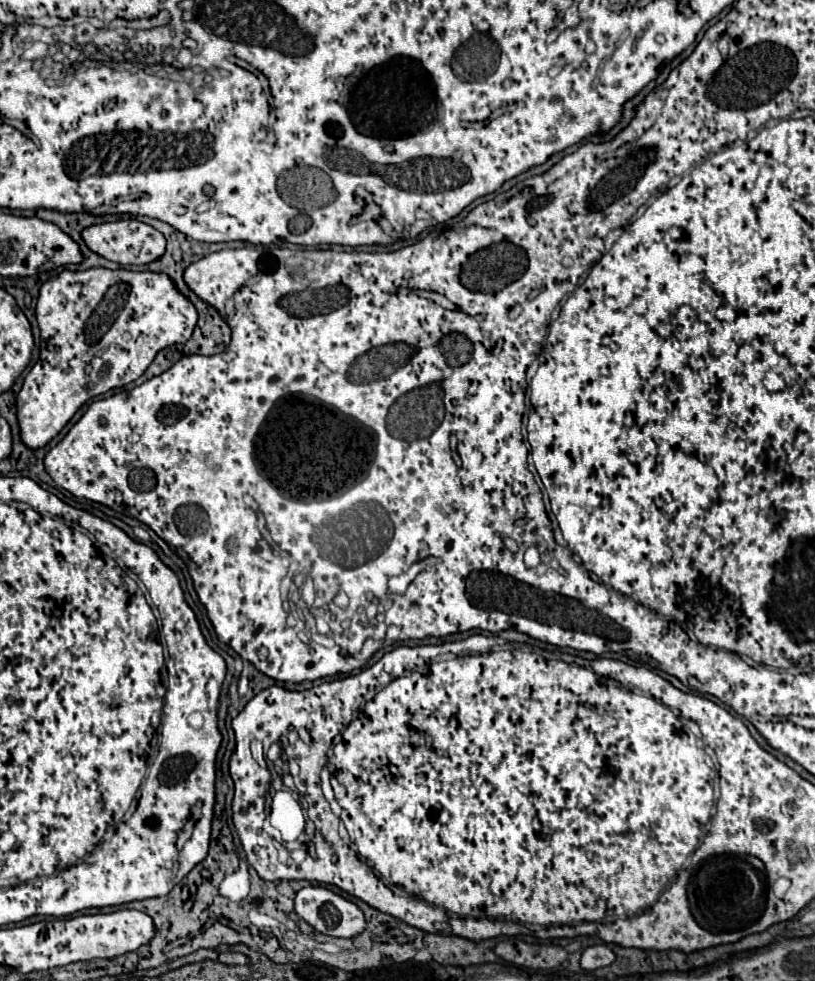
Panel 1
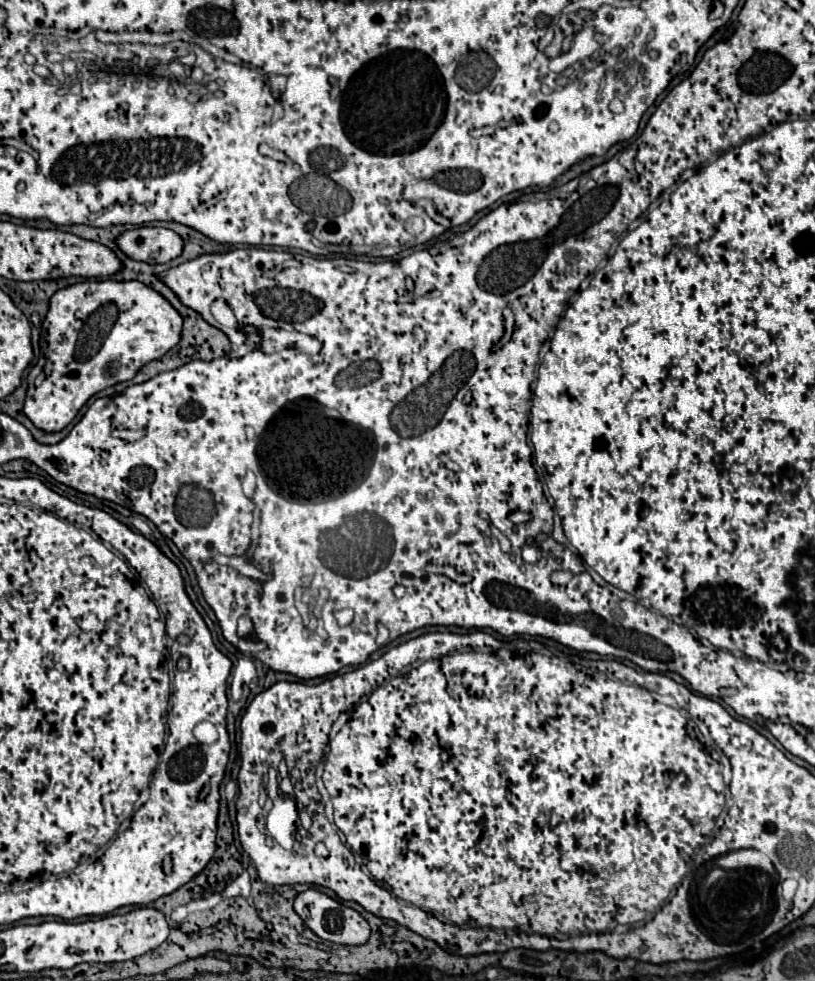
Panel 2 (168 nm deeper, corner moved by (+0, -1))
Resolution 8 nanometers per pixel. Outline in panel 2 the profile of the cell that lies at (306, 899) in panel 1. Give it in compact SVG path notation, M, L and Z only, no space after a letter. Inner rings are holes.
M305 890L305 892L297 894L295 912L323 940L329 940L335 944L345 944L345 946L361 946L369 940L371 928L369 928L367 920L359 912L355 912L353 908L341 904L335 898L329 898L327 894L319 892L319 890Z

